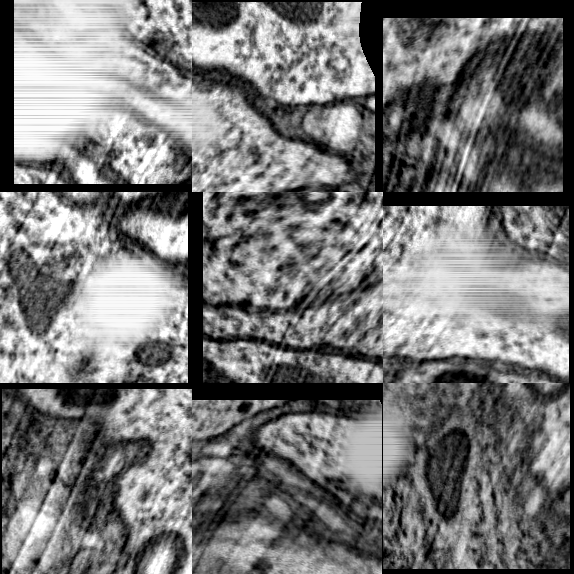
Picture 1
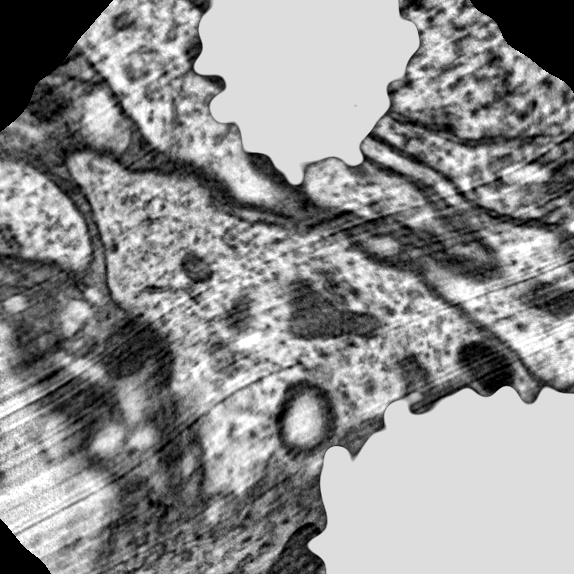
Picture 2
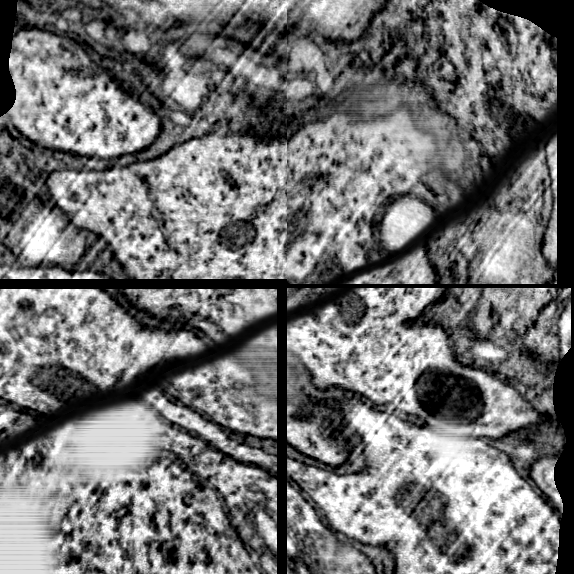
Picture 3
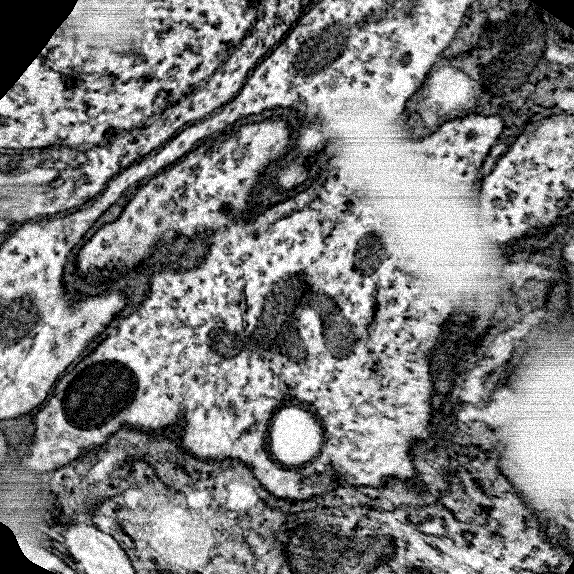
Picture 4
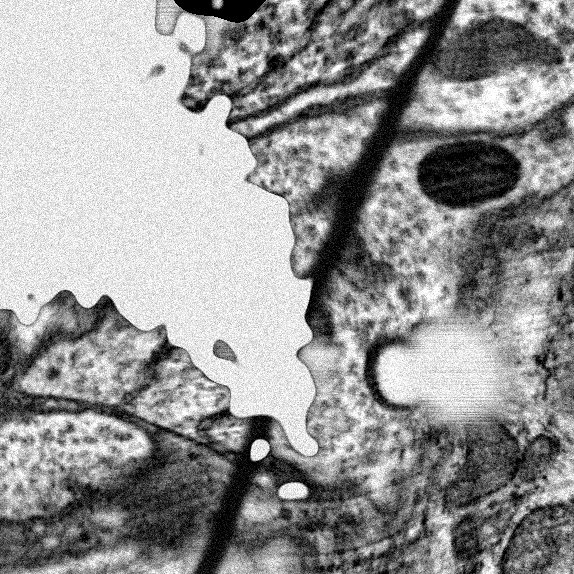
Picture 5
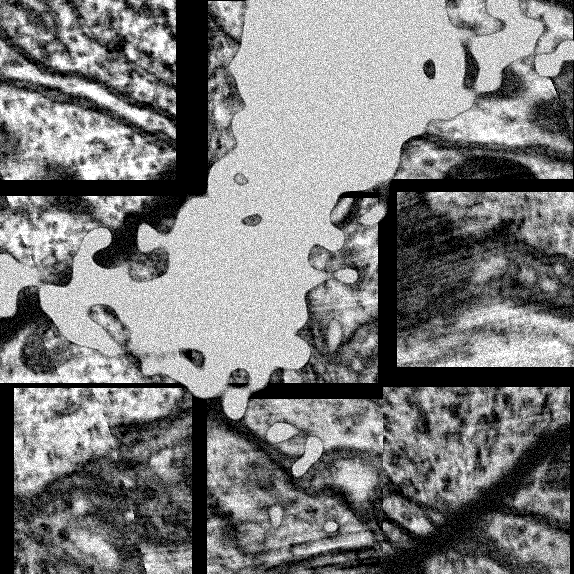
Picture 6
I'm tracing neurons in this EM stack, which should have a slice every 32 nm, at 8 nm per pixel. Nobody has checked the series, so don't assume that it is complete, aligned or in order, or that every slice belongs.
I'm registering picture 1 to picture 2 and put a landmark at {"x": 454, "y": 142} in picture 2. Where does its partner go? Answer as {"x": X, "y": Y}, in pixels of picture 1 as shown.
{"x": 138, "y": 47}

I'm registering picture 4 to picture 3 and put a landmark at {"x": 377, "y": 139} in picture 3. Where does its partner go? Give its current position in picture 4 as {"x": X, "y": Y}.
{"x": 383, "y": 437}

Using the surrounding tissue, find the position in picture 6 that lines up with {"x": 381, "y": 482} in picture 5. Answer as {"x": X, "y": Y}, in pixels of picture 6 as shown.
{"x": 344, "y": 311}

